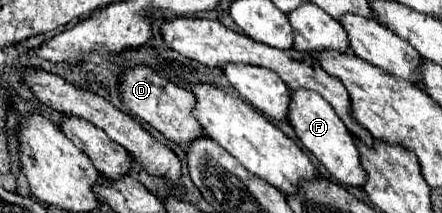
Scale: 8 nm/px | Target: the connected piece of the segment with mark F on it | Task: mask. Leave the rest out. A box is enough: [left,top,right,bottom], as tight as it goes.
[287,90,365,186]

